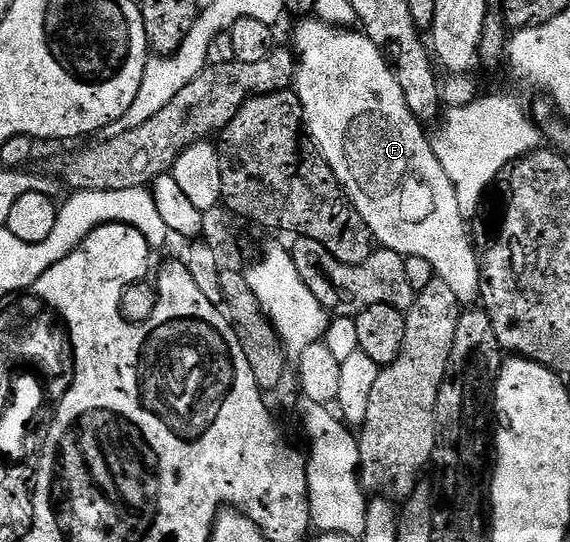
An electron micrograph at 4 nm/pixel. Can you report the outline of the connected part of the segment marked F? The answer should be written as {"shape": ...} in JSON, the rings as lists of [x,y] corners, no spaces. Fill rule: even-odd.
{"shape":[[[302,18],[295,24],[298,25],[294,28],[292,48],[296,53],[296,91],[304,110],[305,131],[308,133],[309,139],[310,136],[314,139],[311,140],[313,147],[321,152],[322,157],[328,162],[328,166],[332,166],[336,178],[342,183],[346,197],[354,203],[354,209],[358,211],[360,218],[364,218],[371,237],[385,251],[398,252],[403,258],[408,256],[425,258],[432,265],[435,277],[448,282],[448,287],[452,290],[452,294],[456,294],[459,305],[473,305],[470,303],[473,300],[477,301],[482,291],[482,266],[479,253],[477,251],[474,253],[474,244],[470,241],[469,234],[466,233],[468,222],[460,214],[460,202],[456,202],[456,190],[452,186],[448,174],[444,174],[444,166],[440,166],[440,162],[432,150],[430,136],[427,133],[422,133],[423,125],[412,114],[412,110],[408,110],[408,102],[404,102],[404,90],[400,90],[400,82],[393,67],[388,63],[383,49],[379,45],[373,44],[361,31],[347,30],[345,27],[336,28],[317,18]]]}

